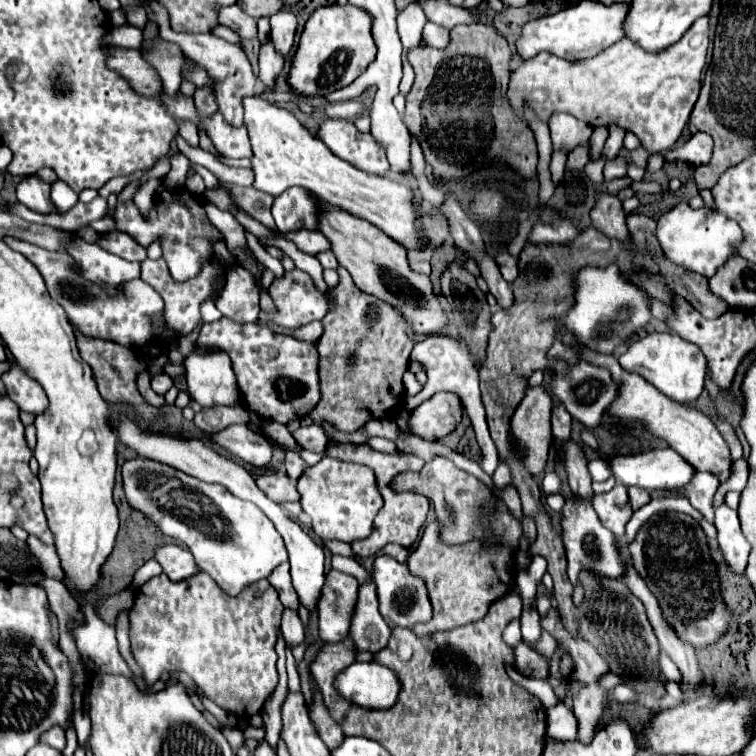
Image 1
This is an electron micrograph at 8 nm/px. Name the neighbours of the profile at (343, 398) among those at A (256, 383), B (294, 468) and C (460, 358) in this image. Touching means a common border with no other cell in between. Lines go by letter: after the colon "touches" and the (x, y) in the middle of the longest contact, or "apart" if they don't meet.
A: touches (318, 377)
B: apart
C: touches (411, 352)

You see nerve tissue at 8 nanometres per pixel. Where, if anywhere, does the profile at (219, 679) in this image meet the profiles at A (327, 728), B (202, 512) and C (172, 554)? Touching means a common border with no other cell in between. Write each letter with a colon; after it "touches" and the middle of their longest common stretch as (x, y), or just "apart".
A: apart
B: touches (219, 585)
C: touches (180, 579)

